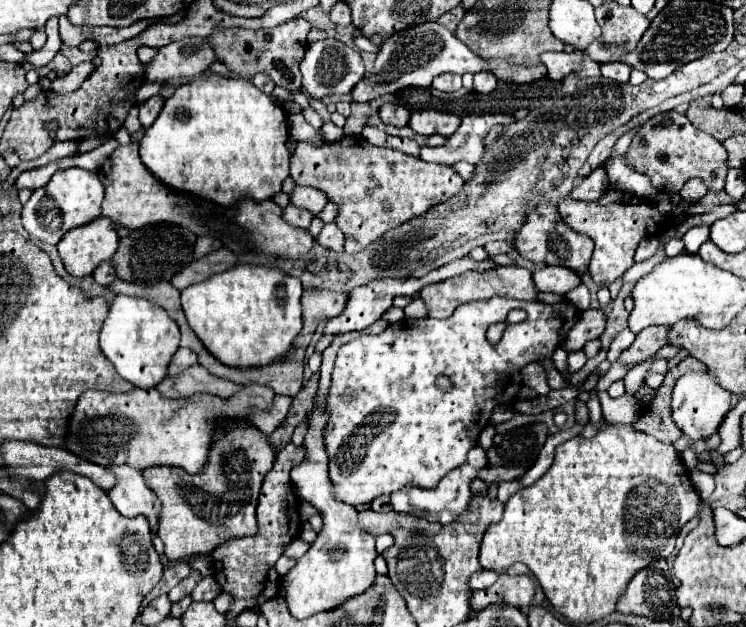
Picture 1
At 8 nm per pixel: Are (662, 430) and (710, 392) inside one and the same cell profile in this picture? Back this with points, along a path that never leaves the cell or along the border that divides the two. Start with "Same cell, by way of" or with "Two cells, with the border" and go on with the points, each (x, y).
Two cells, with the border (681, 436), (681, 431), (678, 429), (678, 427), (675, 426), (674, 420), (671, 418), (671, 398), (674, 387), (676, 385)

